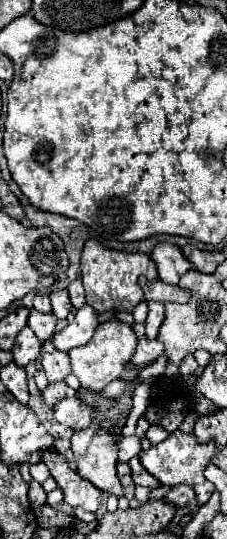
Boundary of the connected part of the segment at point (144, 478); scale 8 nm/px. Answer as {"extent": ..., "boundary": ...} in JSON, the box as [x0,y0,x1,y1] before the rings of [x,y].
{"extent":[130,456,160,488],"boundary":[[[134,456],[132,460],[130,460],[130,466],[132,466],[132,478],[134,478],[134,482],[136,484],[142,484],[142,486],[150,486],[150,488],[156,488],[156,486],[160,486],[160,482],[158,482],[158,478],[154,478],[142,464],[140,464],[140,460],[138,460],[138,456]]]}

